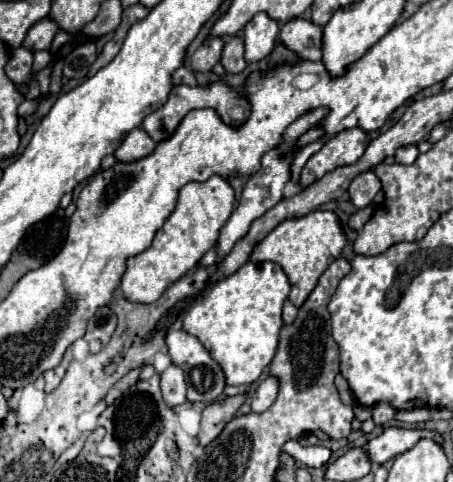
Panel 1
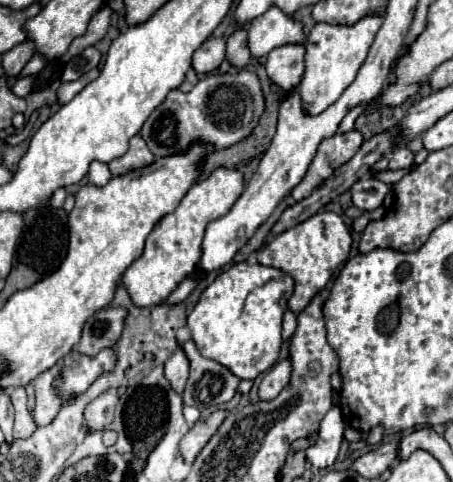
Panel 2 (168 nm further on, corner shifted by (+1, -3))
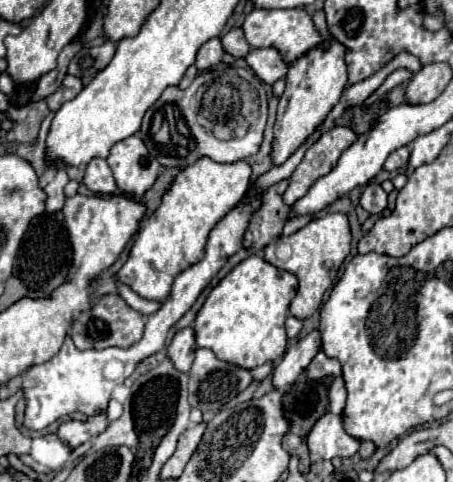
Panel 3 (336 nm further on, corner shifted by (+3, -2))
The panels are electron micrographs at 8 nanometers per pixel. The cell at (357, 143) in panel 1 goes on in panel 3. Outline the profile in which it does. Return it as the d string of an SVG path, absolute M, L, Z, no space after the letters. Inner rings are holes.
M335 126L327 132L323 132L315 144L311 144L301 160L301 164L295 168L293 176L289 178L289 188L283 194L283 200L287 206L291 206L295 200L303 198L307 190L313 186L313 182L319 176L325 176L339 160L339 156L357 140L357 134L351 128Z

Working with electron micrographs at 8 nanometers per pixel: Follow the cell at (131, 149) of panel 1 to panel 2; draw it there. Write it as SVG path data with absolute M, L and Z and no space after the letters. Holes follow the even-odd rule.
M135 135L135 137L129 141L129 151L127 151L123 157L111 161L111 163L109 163L109 169L111 169L113 175L121 175L121 173L127 173L127 171L131 171L131 169L145 167L147 163L153 163L153 159L155 159L155 157L153 157L153 153L149 151L145 139L143 139L141 135Z

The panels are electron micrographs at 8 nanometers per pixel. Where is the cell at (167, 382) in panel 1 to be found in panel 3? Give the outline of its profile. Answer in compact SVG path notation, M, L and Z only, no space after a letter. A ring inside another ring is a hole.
M187 326L187 328L183 328L181 332L175 334L173 342L167 348L167 356L173 360L177 370L187 372L191 368L191 364L193 364L195 350L197 350L197 346L195 346L195 330L193 330L193 326Z

